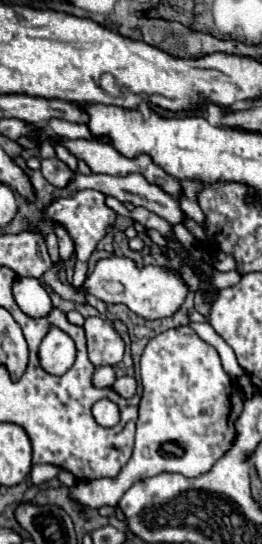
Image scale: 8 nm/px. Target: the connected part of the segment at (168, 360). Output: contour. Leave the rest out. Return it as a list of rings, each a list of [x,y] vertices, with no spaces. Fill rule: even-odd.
[[[188,326],[172,328],[152,338],[140,360],[140,380],[142,380],[142,402],[140,402],[140,418],[136,424],[136,444],[134,444],[132,458],[114,478],[76,480],[76,484],[68,492],[72,502],[86,508],[116,506],[118,500],[134,482],[162,472],[178,472],[184,476],[204,474],[232,446],[236,436],[234,422],[242,412],[244,400],[240,396],[238,386],[232,384],[232,378],[222,368],[218,352],[208,342],[204,342],[192,328]],[[232,396],[234,396],[234,418],[228,418],[232,410]]]

